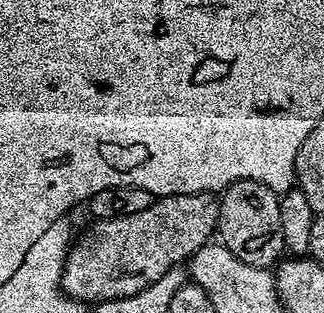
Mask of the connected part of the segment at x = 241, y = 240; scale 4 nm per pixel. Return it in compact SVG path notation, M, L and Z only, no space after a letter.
M241 179L221 192L218 199L217 238L240 261L273 268L284 255L284 229L280 229L280 196L260 181Z

